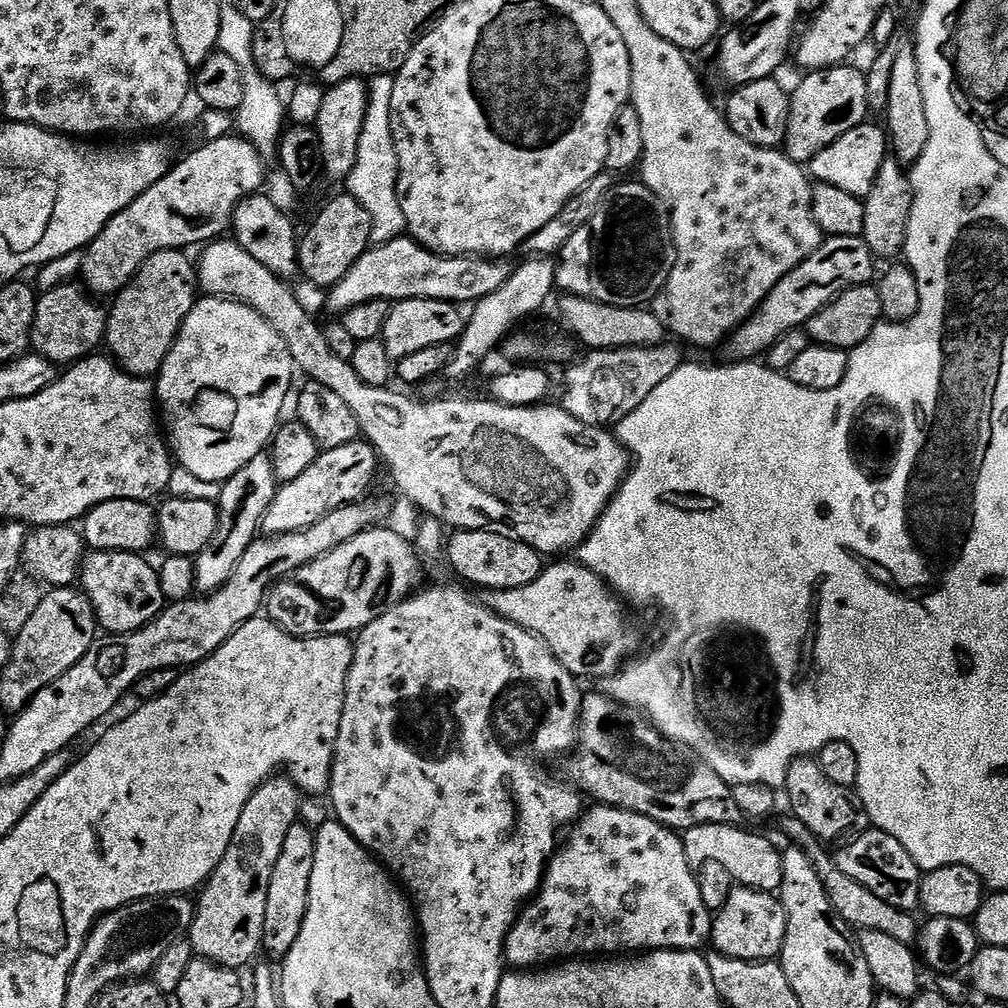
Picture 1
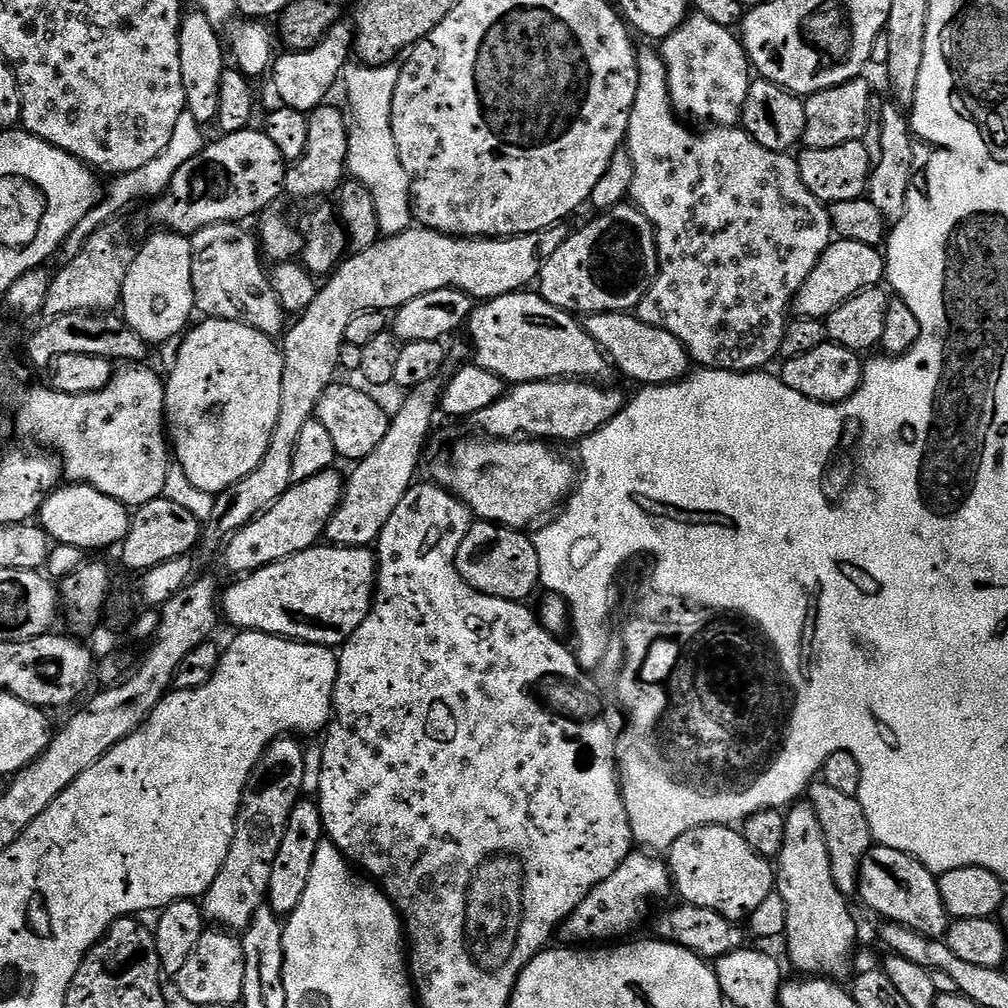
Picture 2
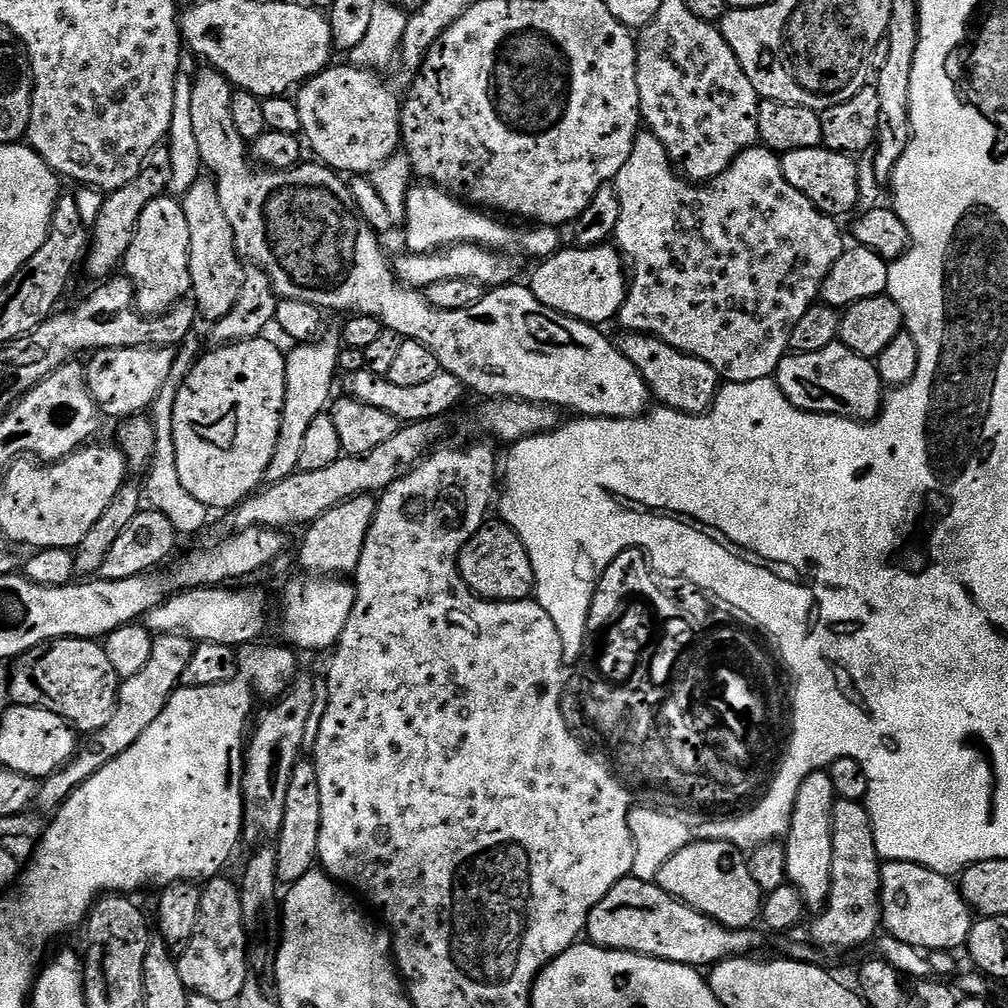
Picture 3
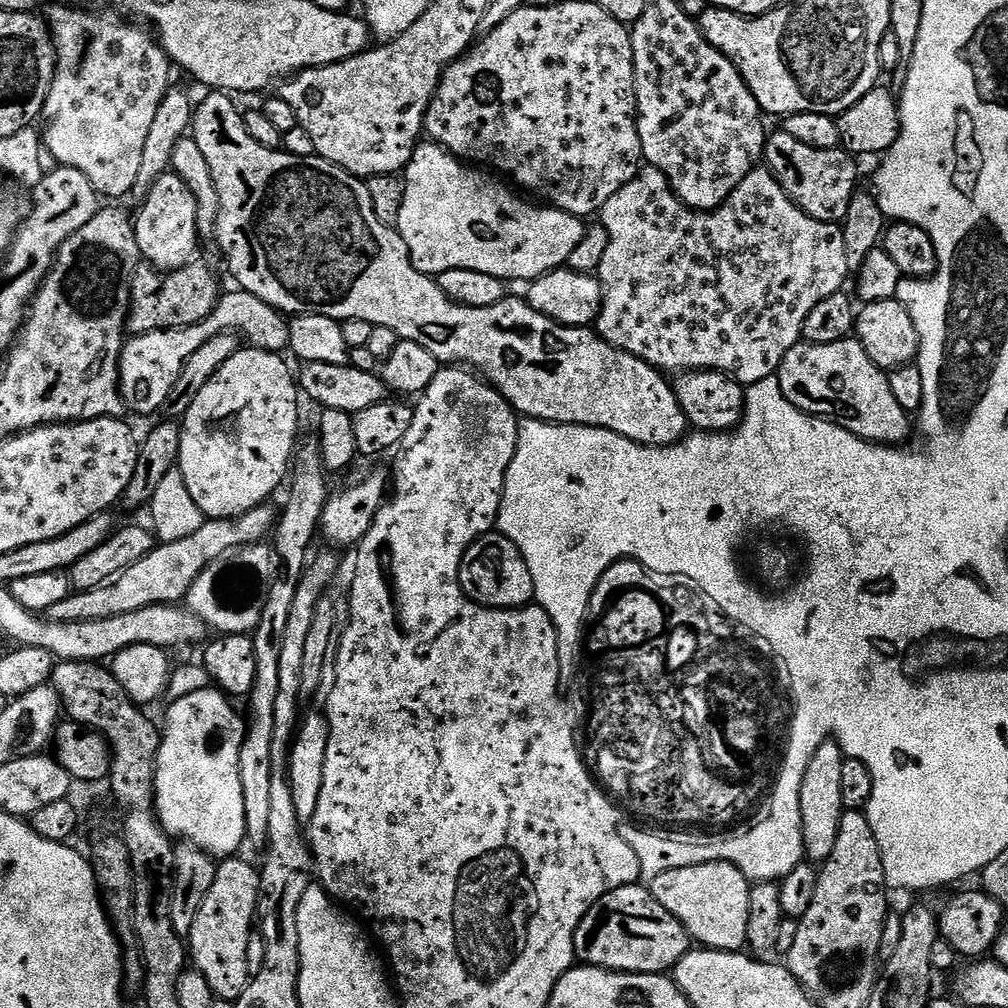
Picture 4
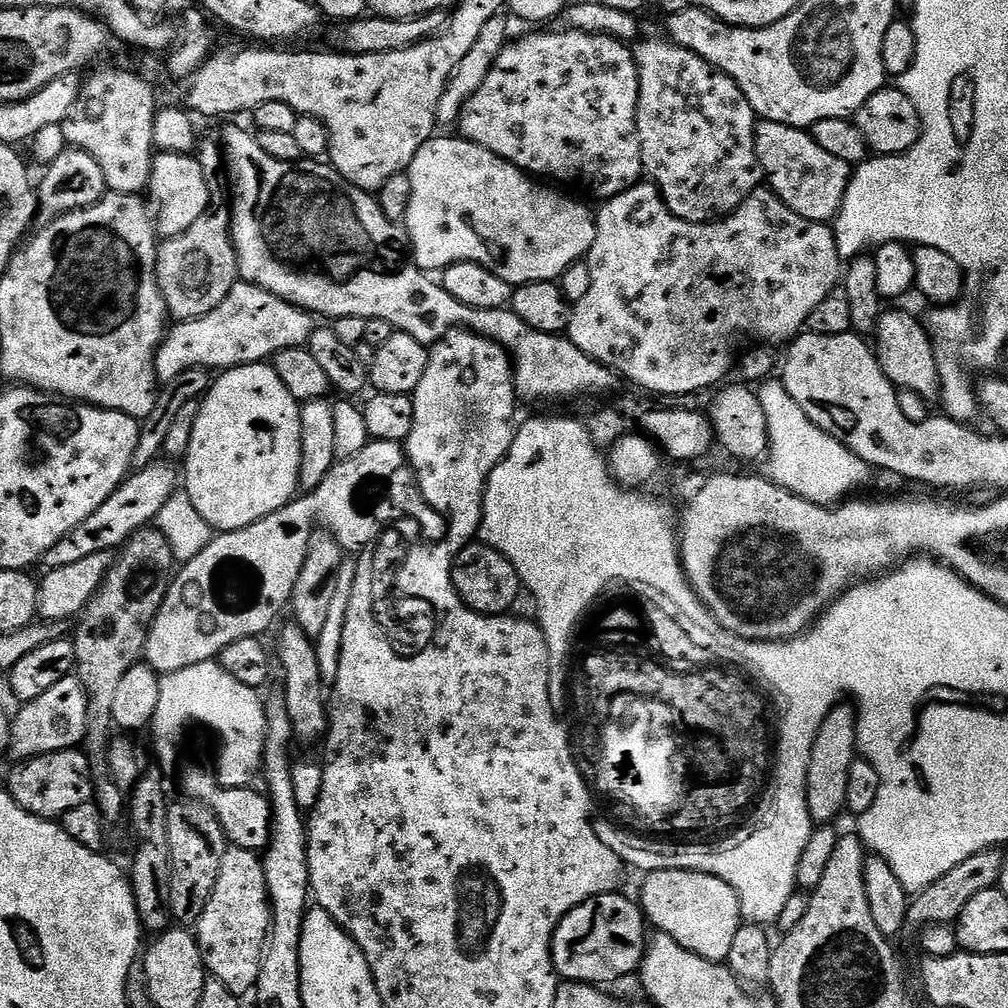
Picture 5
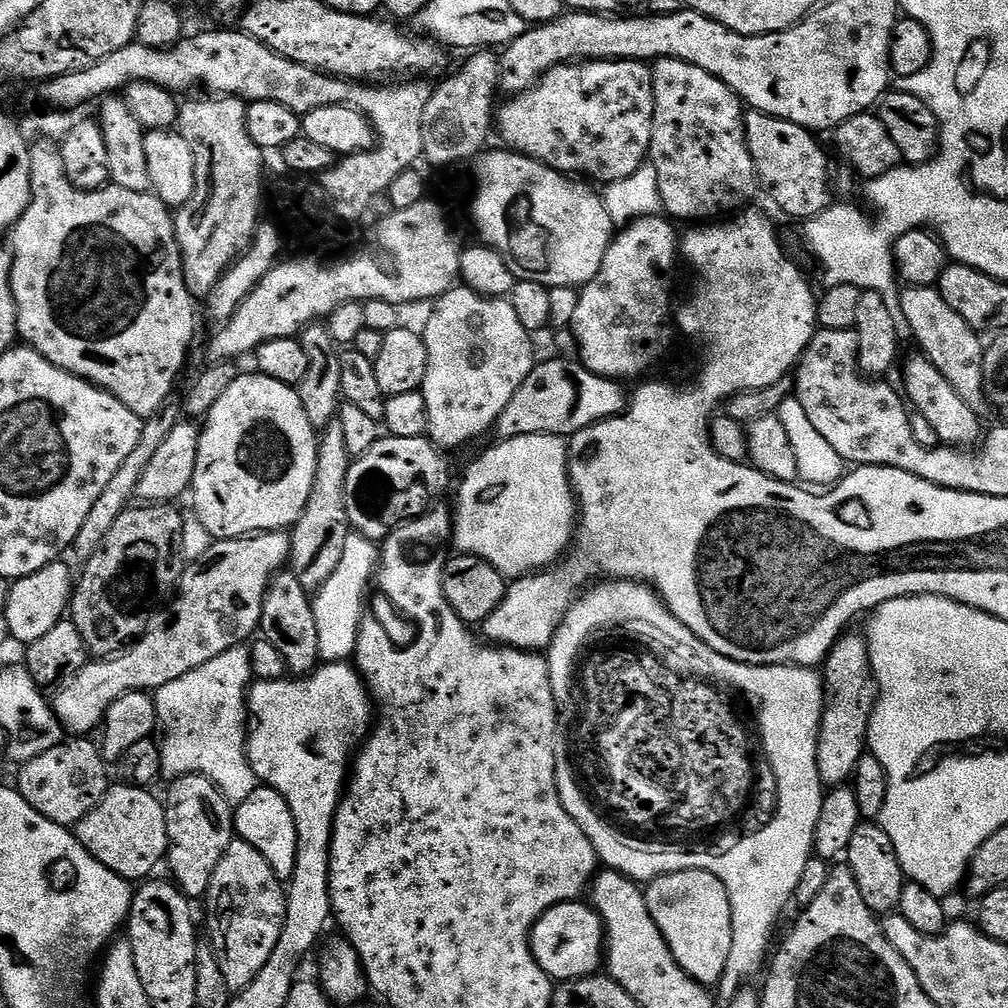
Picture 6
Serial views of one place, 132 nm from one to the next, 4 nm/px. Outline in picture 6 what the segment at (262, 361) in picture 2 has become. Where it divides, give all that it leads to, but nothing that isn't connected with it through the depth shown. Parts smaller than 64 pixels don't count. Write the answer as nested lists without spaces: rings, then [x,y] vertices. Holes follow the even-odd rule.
[[[259,374],[252,376],[237,375],[236,381],[222,393],[222,398],[214,402],[214,406],[203,417],[200,428],[200,441],[198,442],[198,462],[194,466],[194,478],[190,489],[194,514],[210,530],[213,541],[239,540],[241,536],[251,536],[261,532],[278,532],[291,529],[298,522],[302,510],[306,510],[306,502],[310,499],[310,490],[314,490],[314,470],[318,466],[318,429],[310,426],[310,418],[306,418],[306,410],[302,410],[299,391],[291,384],[274,382],[274,378],[266,378]]]

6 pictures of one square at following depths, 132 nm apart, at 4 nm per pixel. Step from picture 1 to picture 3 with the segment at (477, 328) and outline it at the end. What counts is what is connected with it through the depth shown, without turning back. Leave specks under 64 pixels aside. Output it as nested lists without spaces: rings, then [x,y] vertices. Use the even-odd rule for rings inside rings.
[[[371,495],[356,496],[353,500],[342,502],[334,510],[328,510],[303,529],[300,564],[308,574],[336,578],[341,574],[355,573],[358,558],[362,558],[362,546],[366,546],[366,534],[370,534],[370,526],[374,522],[376,505],[377,501]]]

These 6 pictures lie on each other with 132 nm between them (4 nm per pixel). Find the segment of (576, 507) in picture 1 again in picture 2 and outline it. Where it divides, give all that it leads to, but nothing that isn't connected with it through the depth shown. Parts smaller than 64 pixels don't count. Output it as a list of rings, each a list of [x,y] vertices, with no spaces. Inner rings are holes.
[[[233,222],[206,226],[191,233],[190,239],[196,312],[204,318],[237,320],[270,337],[279,337],[286,328],[286,313],[282,302],[278,302],[278,294],[274,294],[266,268],[264,272],[265,261],[257,237]],[[527,438],[476,439],[480,440],[458,441],[452,448],[452,461],[438,477],[443,487],[468,505],[473,517],[524,530],[539,516],[555,513],[561,501],[573,491],[572,464],[562,453],[555,452],[551,443]]]

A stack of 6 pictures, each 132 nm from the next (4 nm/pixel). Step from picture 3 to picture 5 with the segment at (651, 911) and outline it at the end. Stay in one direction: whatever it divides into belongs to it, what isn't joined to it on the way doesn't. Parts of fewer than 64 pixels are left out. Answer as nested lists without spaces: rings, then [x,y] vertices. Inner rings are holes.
[[[622,892],[598,895],[575,907],[554,930],[552,939],[552,965],[556,968],[557,977],[569,983],[608,986],[620,978],[635,975],[644,960],[647,951],[648,923],[643,909],[635,902],[630,902]]]

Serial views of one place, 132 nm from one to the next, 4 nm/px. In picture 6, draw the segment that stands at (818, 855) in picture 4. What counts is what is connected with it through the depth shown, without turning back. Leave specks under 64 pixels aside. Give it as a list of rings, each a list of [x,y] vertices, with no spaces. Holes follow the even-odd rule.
[[[863,635],[841,636],[824,659],[822,679],[825,697],[816,751],[818,774],[821,785],[844,786],[851,781],[858,766],[858,758],[866,755],[868,727],[872,711],[876,709],[878,689],[872,673],[872,659],[868,653],[867,639]]]

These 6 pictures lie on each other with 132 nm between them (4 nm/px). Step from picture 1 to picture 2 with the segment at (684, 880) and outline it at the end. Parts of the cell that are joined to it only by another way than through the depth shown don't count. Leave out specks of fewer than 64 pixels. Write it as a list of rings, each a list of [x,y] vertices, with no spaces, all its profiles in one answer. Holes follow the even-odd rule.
[[[644,850],[633,851],[608,878],[590,889],[580,905],[559,925],[559,939],[564,939],[561,941],[572,946],[584,946],[589,942],[612,942],[634,931],[643,922],[648,912],[648,903],[662,899],[674,888],[667,863],[647,854],[652,855]]]

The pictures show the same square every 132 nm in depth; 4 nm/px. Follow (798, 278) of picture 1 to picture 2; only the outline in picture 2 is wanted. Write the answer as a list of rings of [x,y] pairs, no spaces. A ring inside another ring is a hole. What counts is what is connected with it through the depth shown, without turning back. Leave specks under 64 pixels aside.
[[[833,239],[831,246],[822,254],[818,266],[810,270],[810,278],[802,282],[802,290],[792,299],[791,311],[799,318],[824,320],[842,302],[854,298],[867,288],[877,287],[886,276],[886,256],[880,248],[871,248],[862,242]]]

